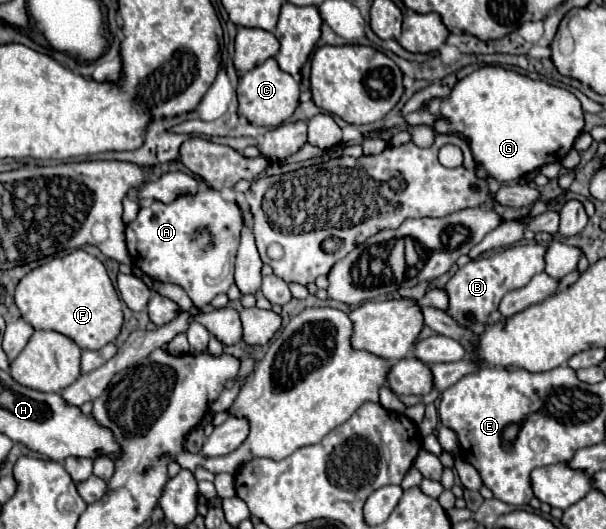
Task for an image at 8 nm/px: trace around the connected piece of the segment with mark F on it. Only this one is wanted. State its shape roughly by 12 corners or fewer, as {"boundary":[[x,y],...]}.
{"boundary":[[52,257],[16,287],[22,319],[98,351],[123,302],[96,257]]}

